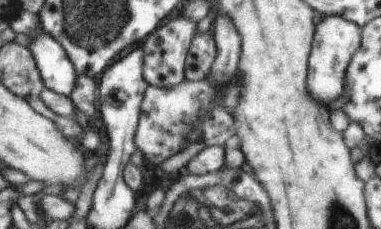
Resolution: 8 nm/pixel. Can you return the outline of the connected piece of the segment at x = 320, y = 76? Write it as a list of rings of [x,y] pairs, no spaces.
[[[323,16],[315,24],[314,40],[308,60],[306,88],[314,100],[328,104],[336,100],[344,90],[344,72],[352,56],[357,54],[363,43],[362,29],[354,21],[346,20],[343,16]]]

